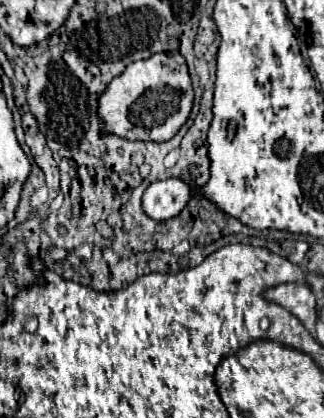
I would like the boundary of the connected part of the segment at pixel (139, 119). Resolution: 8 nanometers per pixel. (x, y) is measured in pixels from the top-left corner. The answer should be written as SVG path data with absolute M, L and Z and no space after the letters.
M157 53L145 61L129 63L125 67L125 71L121 75L117 75L117 79L113 79L113 83L109 83L109 87L105 89L105 93L99 99L97 115L101 119L103 135L117 135L117 137L129 139L129 141L163 143L163 141L171 139L179 131L179 127L187 121L187 117L191 113L191 105L193 105L193 87L191 87L185 59L179 53L169 53L169 55Z

